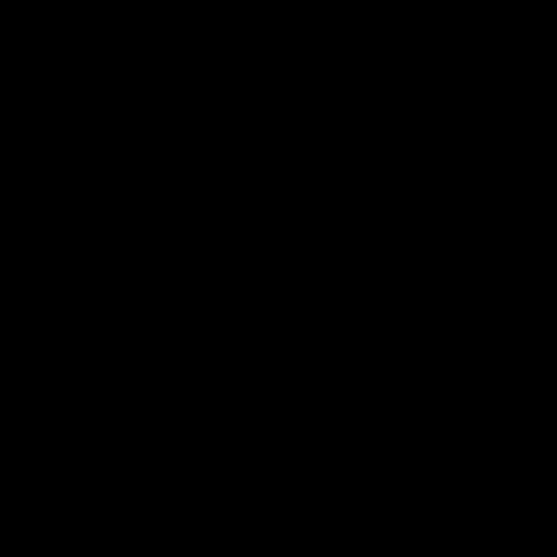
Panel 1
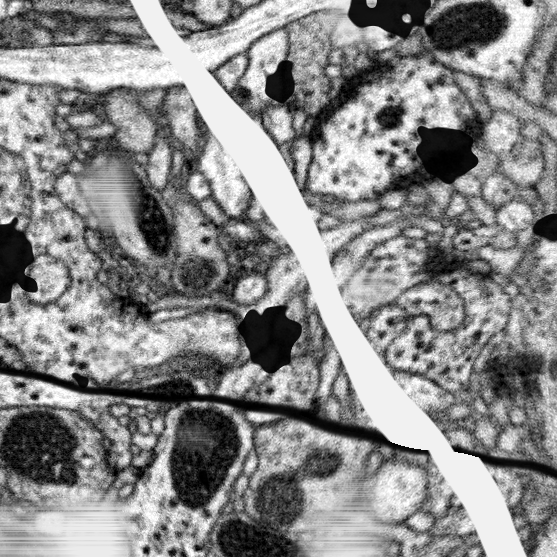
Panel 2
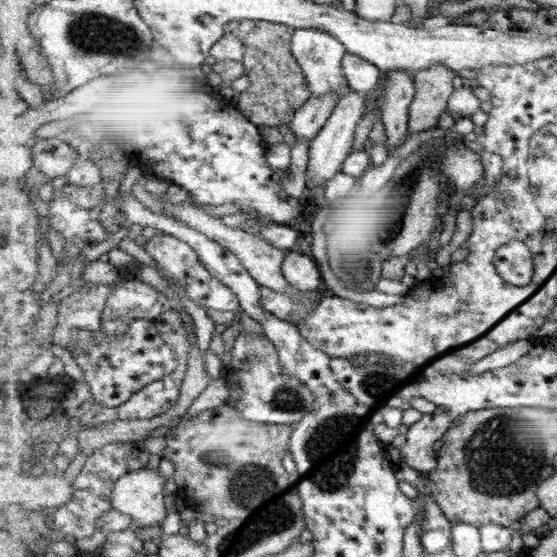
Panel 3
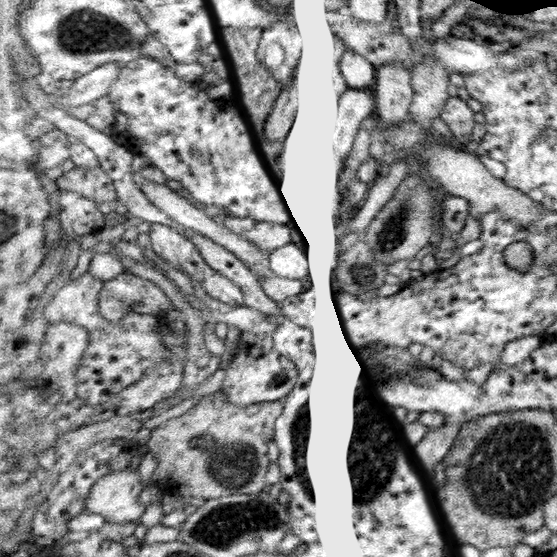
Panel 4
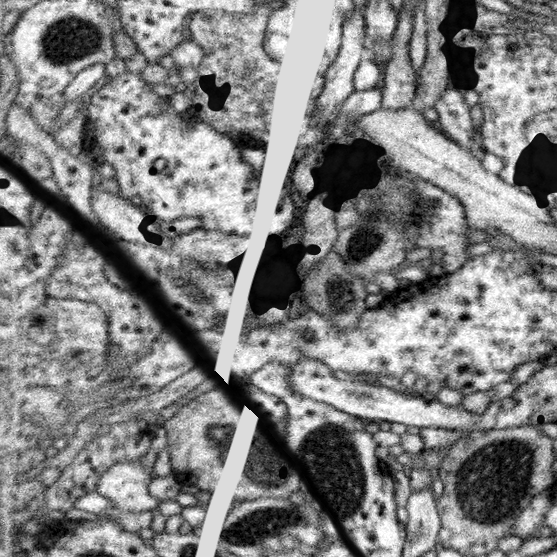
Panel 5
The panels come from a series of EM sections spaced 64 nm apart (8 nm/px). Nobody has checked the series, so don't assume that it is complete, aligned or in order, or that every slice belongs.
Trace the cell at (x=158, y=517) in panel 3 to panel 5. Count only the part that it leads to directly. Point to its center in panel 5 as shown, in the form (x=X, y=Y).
(x=126, y=483)

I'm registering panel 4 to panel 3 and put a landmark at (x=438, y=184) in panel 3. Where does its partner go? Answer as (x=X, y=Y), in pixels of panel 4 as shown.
(x=445, y=191)

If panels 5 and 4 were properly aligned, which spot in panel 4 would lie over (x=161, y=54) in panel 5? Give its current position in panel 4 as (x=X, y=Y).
(x=189, y=52)

